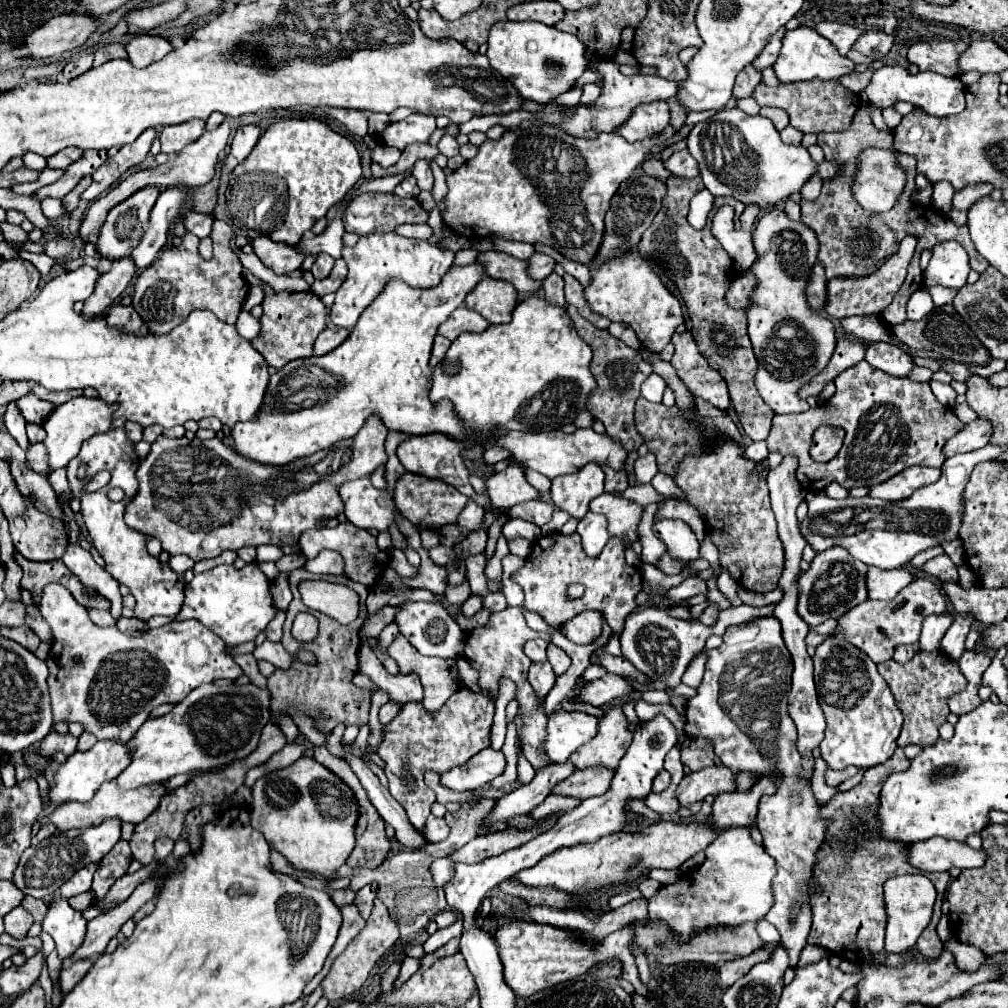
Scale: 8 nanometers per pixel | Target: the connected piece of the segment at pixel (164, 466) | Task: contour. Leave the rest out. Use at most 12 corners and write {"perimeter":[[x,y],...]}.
{"perimeter":[[371,415],[285,465],[161,435],[125,523],[171,555],[295,545],[387,461]]}

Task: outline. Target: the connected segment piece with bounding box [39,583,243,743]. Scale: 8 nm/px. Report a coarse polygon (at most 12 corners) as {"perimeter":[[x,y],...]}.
{"perimeter":[[45,585],[55,723],[127,743],[243,675],[201,621],[139,639]]}

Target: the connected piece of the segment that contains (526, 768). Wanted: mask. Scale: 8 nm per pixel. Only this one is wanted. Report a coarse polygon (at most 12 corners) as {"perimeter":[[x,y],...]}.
{"perimeter":[[519,753],[519,783],[533,779],[533,767]]}

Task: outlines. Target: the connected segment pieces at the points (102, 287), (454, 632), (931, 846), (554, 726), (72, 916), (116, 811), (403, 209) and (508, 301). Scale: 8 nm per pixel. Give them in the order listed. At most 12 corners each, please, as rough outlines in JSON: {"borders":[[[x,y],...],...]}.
{"borders":[[[129,257],[97,279],[87,319],[101,315],[127,289],[137,269]],[[405,601],[393,623],[423,655],[459,659],[465,633],[441,603]],[[931,837],[911,847],[919,871],[981,867],[985,849]],[[555,711],[539,749],[563,763],[597,733],[597,717]],[[55,899],[43,919],[63,961],[81,947],[87,921]],[[107,781],[87,803],[45,815],[57,829],[95,827],[109,817],[145,821],[167,795],[163,783],[119,789]],[[365,193],[343,215],[345,231],[369,235],[425,223],[417,199]],[[485,277],[465,305],[489,323],[509,323],[517,307],[511,283]]]}

